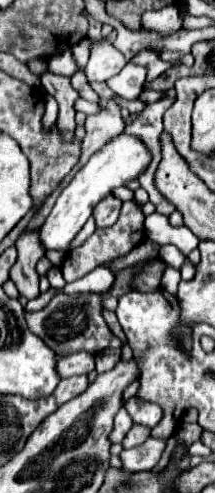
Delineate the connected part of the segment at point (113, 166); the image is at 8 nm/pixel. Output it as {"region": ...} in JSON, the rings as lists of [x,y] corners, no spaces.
{"region":[[[127,134],[115,136],[97,154],[93,154],[91,160],[73,176],[73,180],[67,184],[67,188],[61,190],[51,214],[47,216],[43,226],[39,228],[39,242],[45,248],[45,252],[47,250],[69,252],[71,242],[75,240],[75,236],[79,234],[79,230],[83,228],[83,224],[91,216],[97,202],[101,198],[109,196],[109,192],[113,188],[125,186],[125,182],[137,178],[147,168],[149,160],[151,160],[149,150],[135,136],[127,136]]]}

